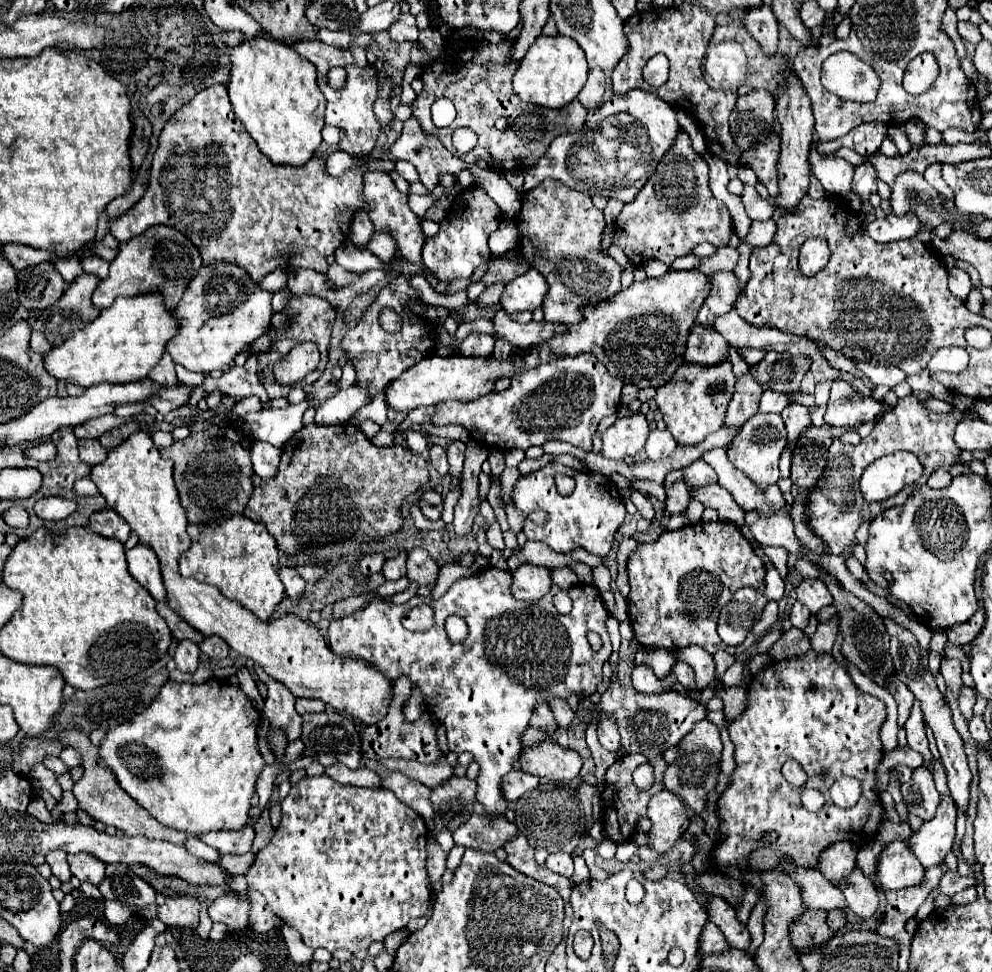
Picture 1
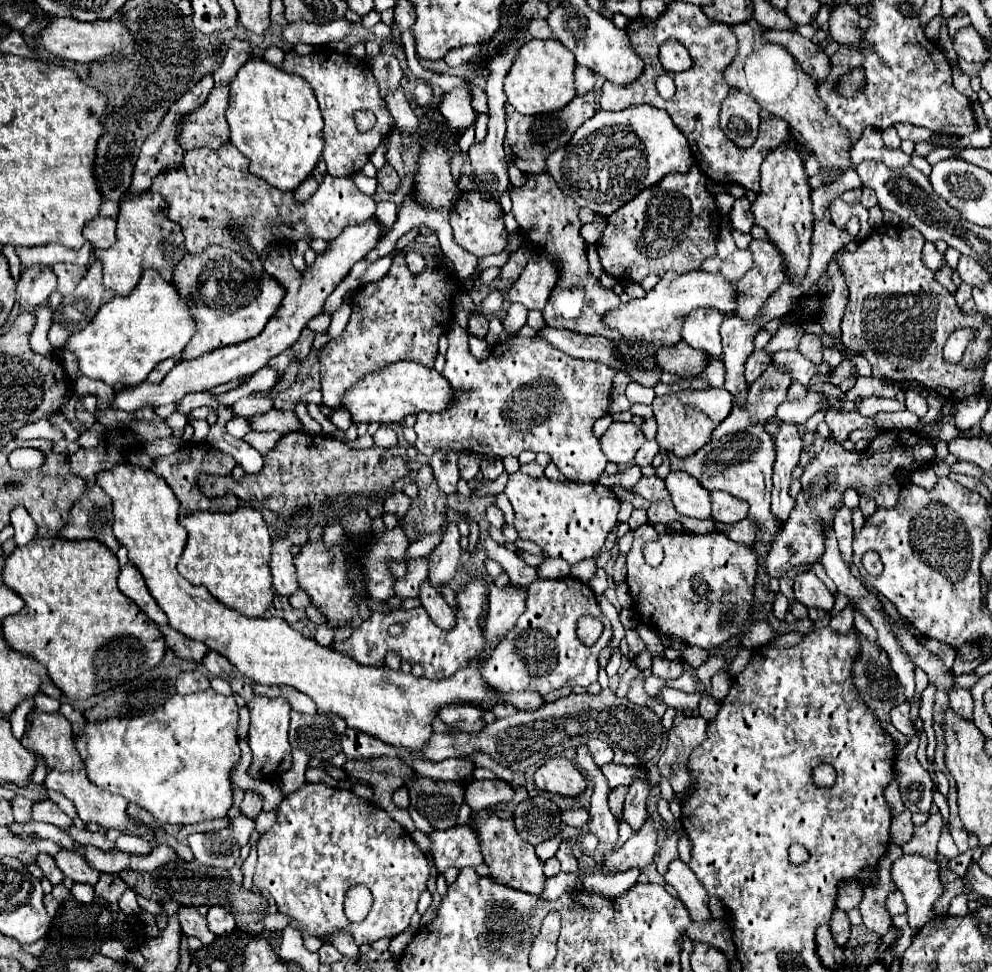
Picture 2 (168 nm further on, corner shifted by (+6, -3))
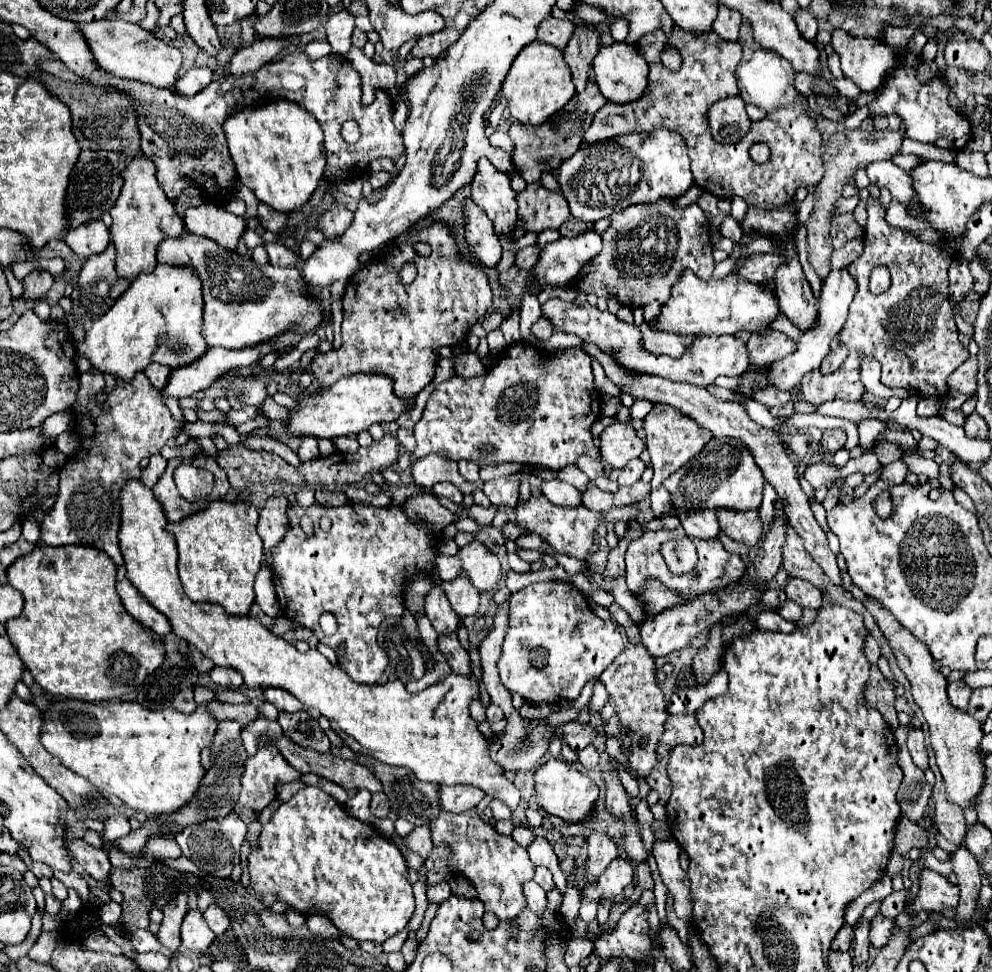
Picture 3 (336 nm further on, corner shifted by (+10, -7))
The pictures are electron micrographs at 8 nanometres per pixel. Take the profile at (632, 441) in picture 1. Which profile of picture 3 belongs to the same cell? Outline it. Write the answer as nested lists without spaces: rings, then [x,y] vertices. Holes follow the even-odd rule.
[[[615,422],[601,432],[601,456],[613,468],[623,468],[631,458],[637,458],[643,448],[645,442],[631,424]]]

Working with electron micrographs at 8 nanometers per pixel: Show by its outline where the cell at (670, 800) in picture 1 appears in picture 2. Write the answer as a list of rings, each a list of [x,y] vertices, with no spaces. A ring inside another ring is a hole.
[[[645,822],[643,828],[623,844],[623,848],[604,855],[604,865],[613,872],[623,872],[629,868],[641,870],[653,862],[655,852],[657,852],[657,832],[651,822]]]

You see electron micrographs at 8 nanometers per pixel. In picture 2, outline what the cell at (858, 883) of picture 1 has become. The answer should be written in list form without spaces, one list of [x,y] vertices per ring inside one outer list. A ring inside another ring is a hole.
[[[890,844],[878,863],[878,878],[876,882],[863,888],[865,894],[863,894],[863,902],[859,906],[859,910],[863,914],[863,924],[867,926],[867,930],[871,930],[877,936],[885,936],[889,932],[891,924],[893,924],[889,920],[885,898],[895,888],[893,880],[889,878],[889,870],[891,870],[893,862],[897,858],[901,858],[901,856],[903,856],[903,850],[899,846]]]

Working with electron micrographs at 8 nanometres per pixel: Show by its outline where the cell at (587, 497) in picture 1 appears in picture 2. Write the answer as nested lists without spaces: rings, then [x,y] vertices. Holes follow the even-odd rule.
[[[515,472],[509,476],[503,492],[515,510],[515,530],[519,538],[539,544],[545,556],[563,558],[571,566],[585,558],[597,558],[607,534],[617,526],[619,500],[613,490],[597,482],[551,482],[545,476],[535,480],[523,472]]]

